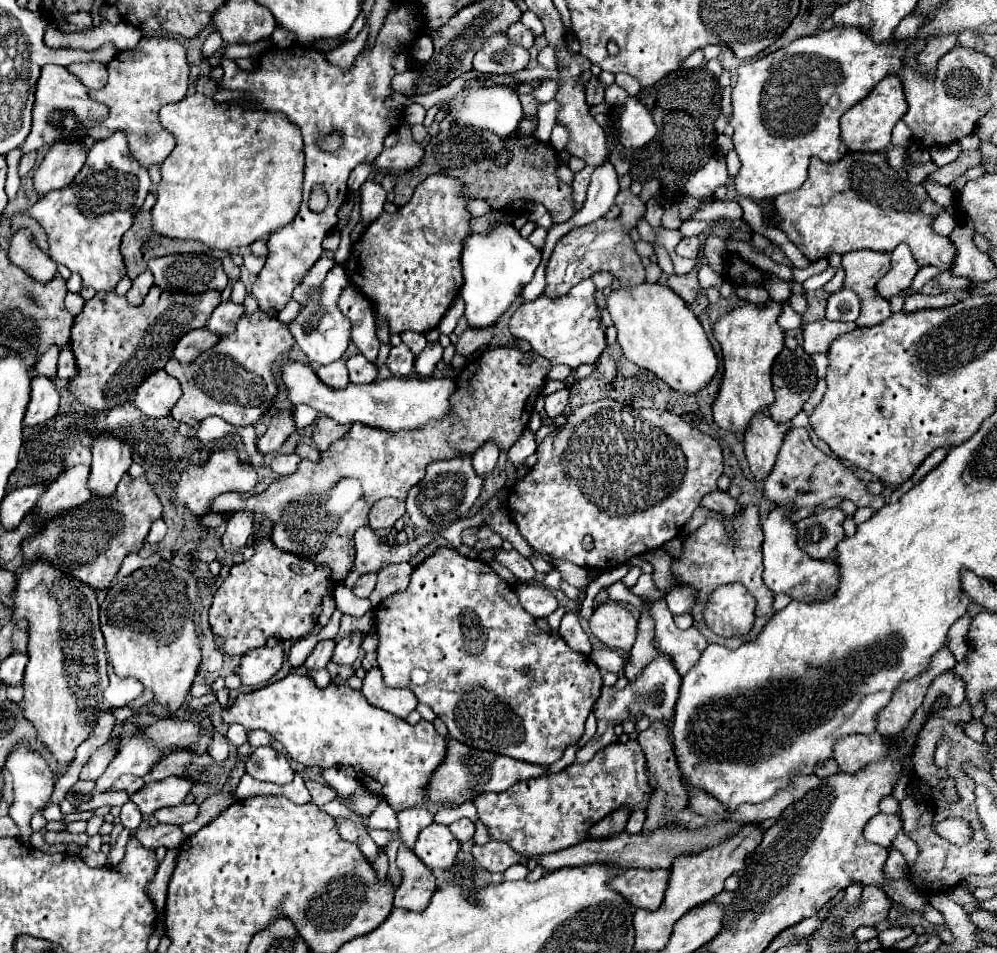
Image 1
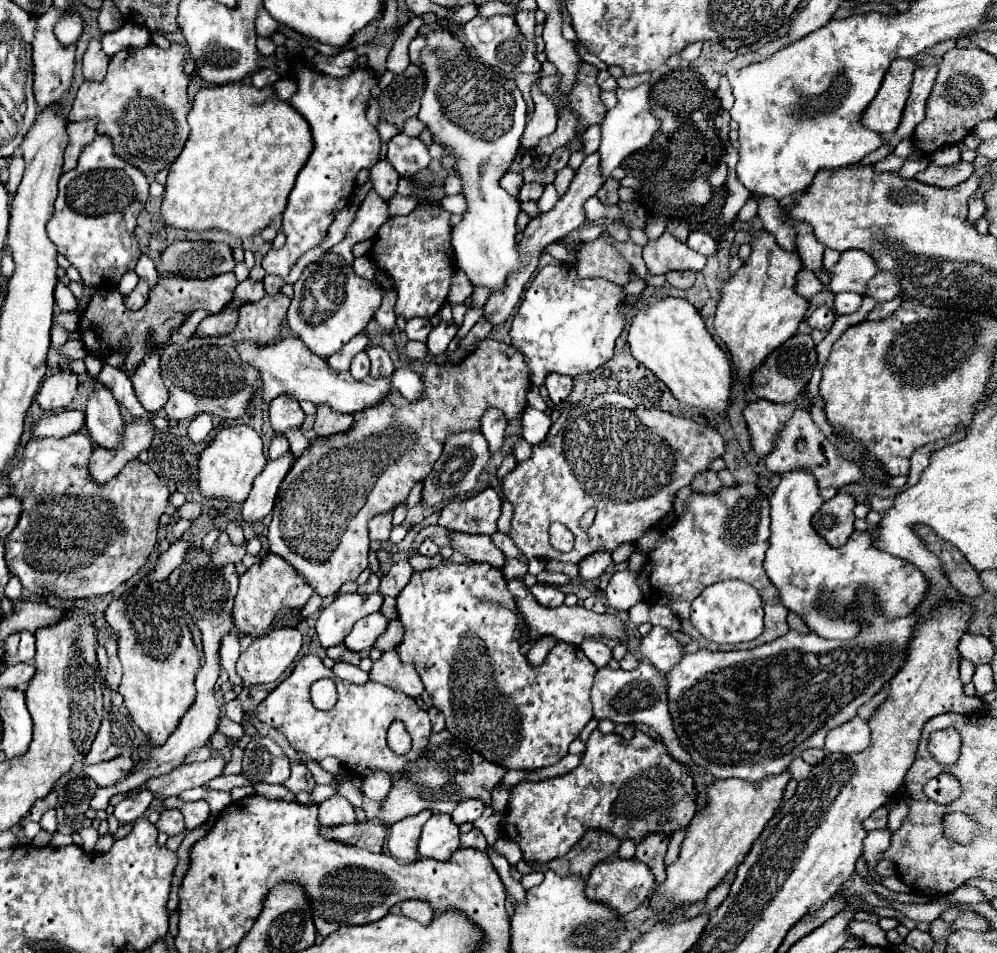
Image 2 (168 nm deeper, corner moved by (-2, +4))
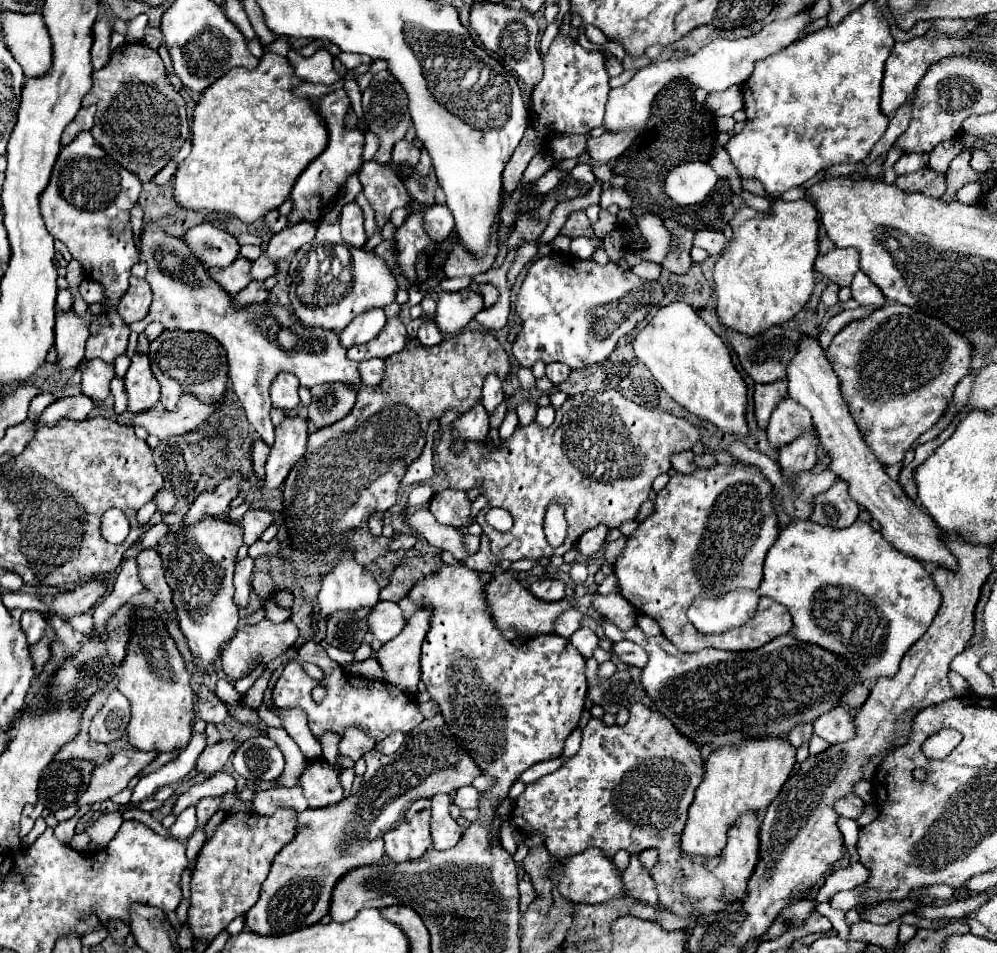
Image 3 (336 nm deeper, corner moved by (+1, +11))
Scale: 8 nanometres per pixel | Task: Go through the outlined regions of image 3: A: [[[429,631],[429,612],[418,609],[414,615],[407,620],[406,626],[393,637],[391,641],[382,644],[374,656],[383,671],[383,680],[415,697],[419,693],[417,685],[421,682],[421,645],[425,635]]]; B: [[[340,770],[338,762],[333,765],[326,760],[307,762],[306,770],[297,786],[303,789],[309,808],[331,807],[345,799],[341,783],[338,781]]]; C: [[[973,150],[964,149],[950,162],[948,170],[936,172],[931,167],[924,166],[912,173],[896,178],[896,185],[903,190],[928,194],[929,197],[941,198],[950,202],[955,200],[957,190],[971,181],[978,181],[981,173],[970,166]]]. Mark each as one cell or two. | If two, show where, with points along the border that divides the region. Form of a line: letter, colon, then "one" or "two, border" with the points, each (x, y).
A: one
B: one
C: two, border (945, 172), (946, 190), (941, 198)

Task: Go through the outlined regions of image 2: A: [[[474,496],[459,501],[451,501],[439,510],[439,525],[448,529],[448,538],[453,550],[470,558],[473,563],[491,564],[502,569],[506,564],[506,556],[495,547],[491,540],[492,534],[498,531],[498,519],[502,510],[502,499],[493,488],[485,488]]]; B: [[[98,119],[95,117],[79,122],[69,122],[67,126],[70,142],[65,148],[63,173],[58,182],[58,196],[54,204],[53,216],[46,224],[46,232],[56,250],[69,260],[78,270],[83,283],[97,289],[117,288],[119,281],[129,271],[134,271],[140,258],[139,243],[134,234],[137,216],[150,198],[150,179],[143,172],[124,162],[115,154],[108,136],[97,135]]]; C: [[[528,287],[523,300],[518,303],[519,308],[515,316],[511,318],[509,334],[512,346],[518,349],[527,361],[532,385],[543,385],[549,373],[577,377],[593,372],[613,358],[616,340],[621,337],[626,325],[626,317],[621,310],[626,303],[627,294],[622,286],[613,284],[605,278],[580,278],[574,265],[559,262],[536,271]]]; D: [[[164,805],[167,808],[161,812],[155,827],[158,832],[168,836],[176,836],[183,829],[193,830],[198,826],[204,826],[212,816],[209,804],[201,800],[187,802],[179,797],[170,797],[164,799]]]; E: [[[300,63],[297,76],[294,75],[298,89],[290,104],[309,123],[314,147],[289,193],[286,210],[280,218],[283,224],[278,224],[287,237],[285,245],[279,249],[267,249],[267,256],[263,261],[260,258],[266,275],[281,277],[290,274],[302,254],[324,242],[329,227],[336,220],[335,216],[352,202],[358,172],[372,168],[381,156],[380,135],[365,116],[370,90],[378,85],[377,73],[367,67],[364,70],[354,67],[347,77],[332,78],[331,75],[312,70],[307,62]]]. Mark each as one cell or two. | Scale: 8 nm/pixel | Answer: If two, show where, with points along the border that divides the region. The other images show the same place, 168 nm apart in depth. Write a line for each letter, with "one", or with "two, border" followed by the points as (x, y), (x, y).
A: two, border (448, 531), (486, 534), (489, 537)
B: two, border (97, 135), (80, 152), (76, 164), (63, 173)
C: one
D: two, border (167, 808), (177, 808), (183, 814), (184, 826), (186, 828)
E: one

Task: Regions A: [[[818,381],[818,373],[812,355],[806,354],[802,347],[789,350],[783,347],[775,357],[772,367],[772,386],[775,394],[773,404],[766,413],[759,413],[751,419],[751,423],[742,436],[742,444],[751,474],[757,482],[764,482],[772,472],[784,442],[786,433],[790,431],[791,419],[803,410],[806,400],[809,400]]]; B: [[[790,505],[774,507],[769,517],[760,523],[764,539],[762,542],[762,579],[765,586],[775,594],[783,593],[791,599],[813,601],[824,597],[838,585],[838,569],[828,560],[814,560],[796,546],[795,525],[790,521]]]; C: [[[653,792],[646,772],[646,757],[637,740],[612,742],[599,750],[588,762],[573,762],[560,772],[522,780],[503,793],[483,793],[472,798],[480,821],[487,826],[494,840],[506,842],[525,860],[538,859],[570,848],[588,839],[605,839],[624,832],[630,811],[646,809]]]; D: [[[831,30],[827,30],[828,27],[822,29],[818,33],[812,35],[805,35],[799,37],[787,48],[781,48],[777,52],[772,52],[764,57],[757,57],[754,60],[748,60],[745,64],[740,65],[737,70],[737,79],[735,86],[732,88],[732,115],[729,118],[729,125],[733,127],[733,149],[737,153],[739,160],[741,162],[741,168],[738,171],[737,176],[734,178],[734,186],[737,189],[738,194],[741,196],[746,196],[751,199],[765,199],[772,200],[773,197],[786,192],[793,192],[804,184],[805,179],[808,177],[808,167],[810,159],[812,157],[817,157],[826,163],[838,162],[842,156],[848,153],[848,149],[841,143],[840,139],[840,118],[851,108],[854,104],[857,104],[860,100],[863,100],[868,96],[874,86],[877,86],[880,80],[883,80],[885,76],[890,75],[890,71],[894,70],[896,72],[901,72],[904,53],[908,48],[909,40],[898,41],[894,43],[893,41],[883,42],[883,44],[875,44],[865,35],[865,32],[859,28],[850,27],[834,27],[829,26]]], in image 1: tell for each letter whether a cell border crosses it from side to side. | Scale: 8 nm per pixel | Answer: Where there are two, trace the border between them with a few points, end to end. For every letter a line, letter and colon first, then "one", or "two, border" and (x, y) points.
A: two, border (767, 412), (776, 423), (789, 423)
B: one
C: two, border (629, 811), (625, 806), (614, 809), (588, 830), (588, 838)
D: one

